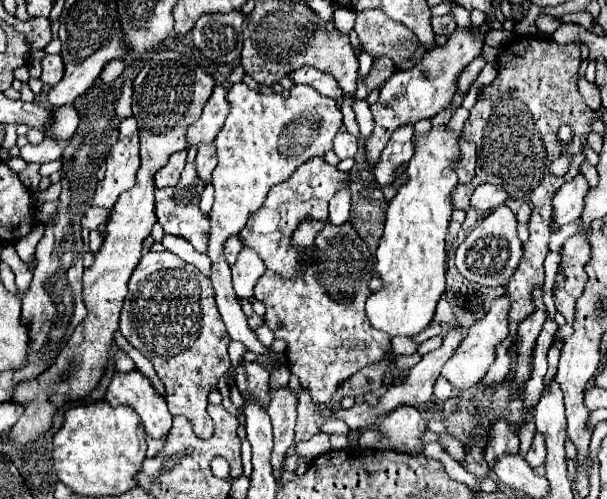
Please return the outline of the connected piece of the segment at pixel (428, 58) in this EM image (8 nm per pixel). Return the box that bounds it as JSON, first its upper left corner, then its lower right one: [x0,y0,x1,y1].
[364,23,488,171]

